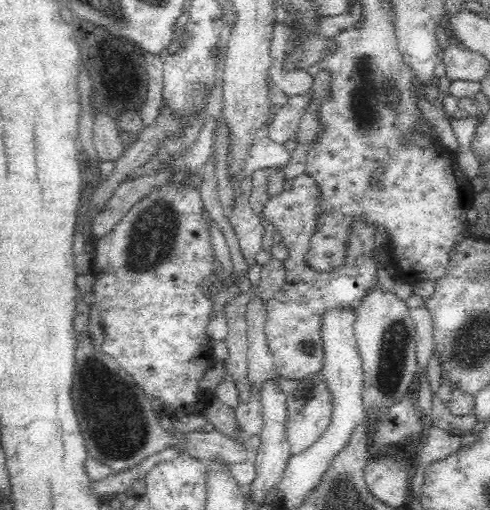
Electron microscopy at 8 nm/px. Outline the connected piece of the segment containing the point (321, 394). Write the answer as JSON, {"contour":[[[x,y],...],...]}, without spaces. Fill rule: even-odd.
{"contour":[[[322,370],[315,376],[297,379],[297,390],[288,397],[286,433],[290,446],[290,455],[296,455],[309,448],[327,430],[333,412],[332,398],[329,394]]]}

